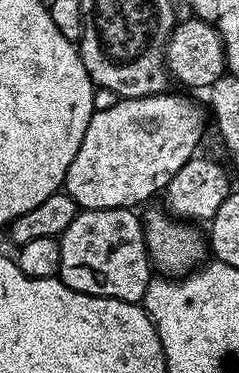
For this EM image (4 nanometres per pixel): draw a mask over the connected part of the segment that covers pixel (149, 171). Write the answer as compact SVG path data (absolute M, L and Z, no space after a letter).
M161 93L158 95L140 95L136 99L117 98L112 101L109 107L101 106L99 109L93 110L90 117L90 125L86 125L86 133L82 137L82 145L78 145L78 153L74 153L74 161L70 161L70 169L64 178L63 190L67 191L70 197L74 197L77 208L80 209L114 209L115 207L139 208L139 203L147 201L151 195L156 195L167 188L168 183L174 177L174 173L178 173L178 169L182 169L182 165L186 165L186 161L190 161L197 154L196 146L200 143L200 138L204 135L204 119L206 123L206 111L203 106L200 107L196 103L191 103L184 95L172 95L173 93Z

